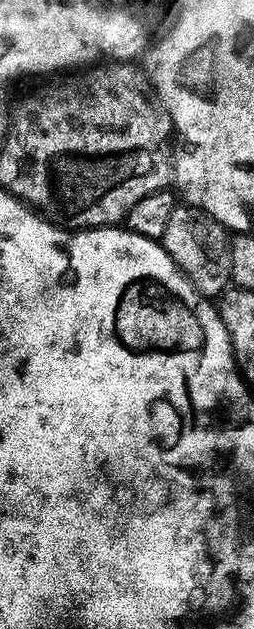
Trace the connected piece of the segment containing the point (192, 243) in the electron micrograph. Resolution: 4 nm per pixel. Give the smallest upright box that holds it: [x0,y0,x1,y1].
[161,204,232,300]

